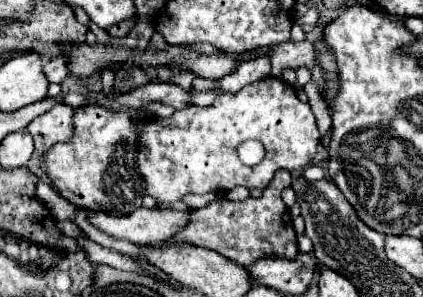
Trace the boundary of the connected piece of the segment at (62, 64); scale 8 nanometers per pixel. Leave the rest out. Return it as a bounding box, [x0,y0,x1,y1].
[45,58,69,84]

